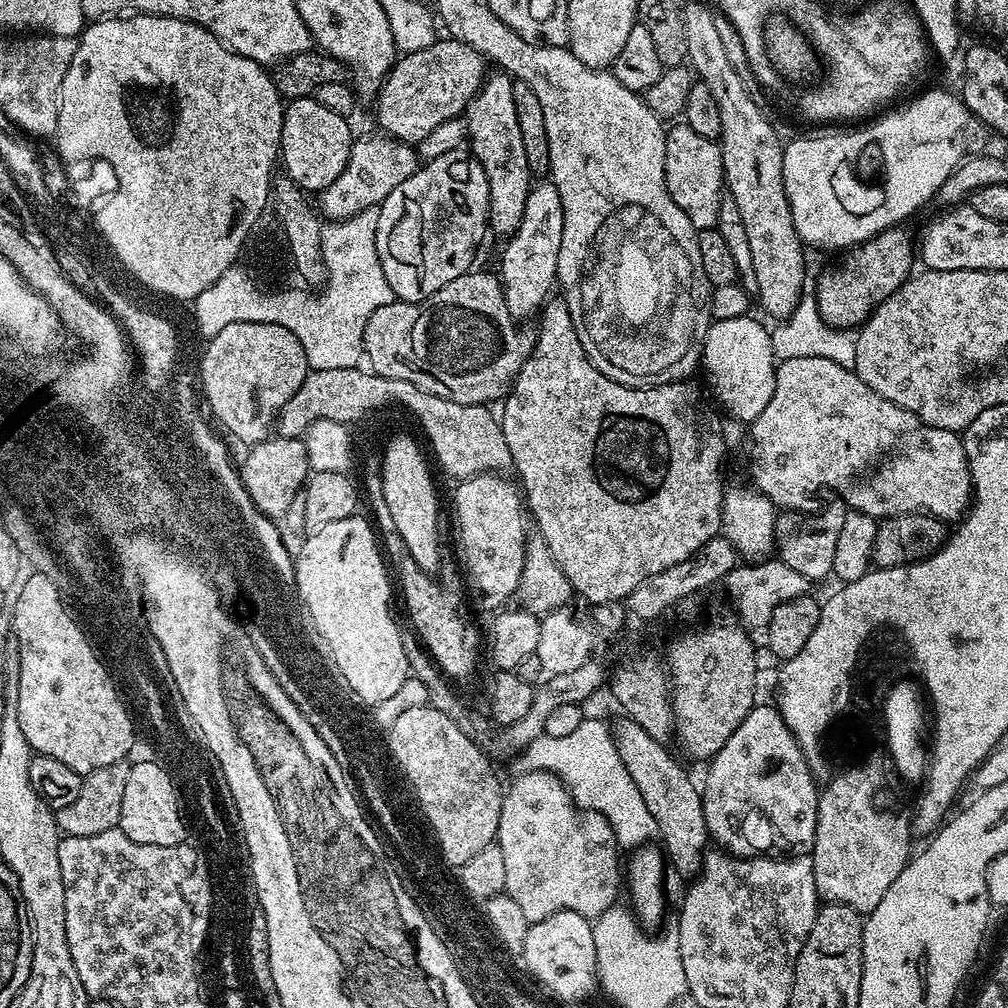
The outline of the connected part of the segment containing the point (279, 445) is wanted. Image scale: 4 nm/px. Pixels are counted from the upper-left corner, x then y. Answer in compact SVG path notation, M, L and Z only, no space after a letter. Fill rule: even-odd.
M269 438L260 444L251 445L247 452L248 457L245 458L244 465L240 464L238 469L254 506L271 518L287 517L290 506L301 495L310 475L303 439Z

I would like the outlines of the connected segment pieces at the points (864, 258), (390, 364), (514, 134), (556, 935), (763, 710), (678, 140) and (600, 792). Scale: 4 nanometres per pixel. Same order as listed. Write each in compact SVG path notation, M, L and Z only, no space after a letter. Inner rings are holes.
M893 226L872 236L865 244L858 244L837 268L824 272L816 284L814 299L824 320L835 328L859 329L883 300L899 290L913 275L914 240L904 233L905 229Z
M469 270L463 272L458 278L454 278L454 282L446 282L446 286L442 286L442 290L438 290L434 294L430 294L430 298L426 298L420 304L414 302L406 302L405 300L394 299L392 304L379 306L369 316L364 328L364 353L367 363L370 362L371 371L377 376L393 376L394 378L402 378L406 382L410 382L416 388L426 390L430 394L438 394L442 398L446 398L450 402L458 402L459 404L486 404L491 405L492 400L497 402L503 401L508 393L512 390L512 385L516 383L516 375L522 370L522 366L526 362L526 358L534 350L536 345L536 328L519 328L517 317L510 314L510 310L506 306L506 298L504 297L504 286L500 283L499 275L488 272L476 272L477 270Z
M503 70L485 79L475 98L468 103L468 140L470 155L486 170L486 182L490 186L488 203L488 228L496 236L513 236L522 222L526 210L526 198L534 184L528 171L526 149L522 147L522 130L518 127L518 112L514 110L513 77ZM472 144L472 148L471 148Z
M562 910L529 923L526 930L526 972L557 1001L576 1004L598 988L593 921L574 910Z
M764 702L757 703L755 708L750 710L750 714L746 714L746 718L742 718L742 726L738 726L738 730L734 730L734 734L730 734L730 738L726 738L726 746L722 746L722 750L718 750L718 754L713 756L707 765L708 773L704 776L704 784L702 780L702 795L704 798L704 817L706 818L706 826L708 827L708 835L713 841L716 840L721 849L725 852L731 852L734 856L766 856L769 854L787 854L790 856L807 856L812 851L814 842L816 841L816 827L818 826L818 802L820 801L820 792L818 784L816 788L816 780L812 777L812 768L808 765L809 757L798 746L798 742L794 738L794 734L786 726L786 722L782 718L779 707L772 708Z
M686 122L677 123L672 127L666 132L664 185L668 188L670 198L678 202L682 214L686 214L686 218L696 229L715 228L720 203L726 199L724 163L719 143L710 138L702 138L702 134L690 130Z
M586 718L578 730L566 734L566 738L550 738L543 735L534 742L530 742L528 747L519 753L520 772L531 772L533 770L543 770L552 772L568 788L568 793L572 795L572 801L580 808L589 808L598 814L602 814L610 822L610 826L616 835L616 843L624 850L635 850L641 846L647 845L651 836L657 835L656 823L646 810L646 802L642 802L642 794L638 794L638 786L630 778L626 766L622 764L622 758L616 749L616 737L613 729L608 728L600 720Z

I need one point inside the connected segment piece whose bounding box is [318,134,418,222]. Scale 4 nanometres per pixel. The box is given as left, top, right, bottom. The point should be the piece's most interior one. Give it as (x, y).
(377, 163)

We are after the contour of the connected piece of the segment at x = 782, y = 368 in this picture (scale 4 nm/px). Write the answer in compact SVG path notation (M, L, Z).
M811 356L779 361L774 394L766 402L766 410L751 421L750 428L751 483L780 510L803 509L819 488L828 488L824 490L842 497L849 509L873 518L926 512L952 522L963 517L974 499L964 441L957 433L922 422L910 410L870 390L852 368L830 358Z

